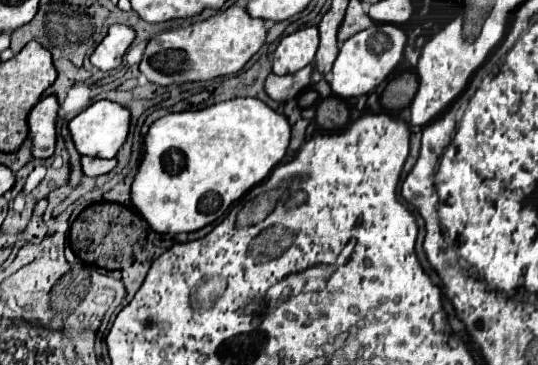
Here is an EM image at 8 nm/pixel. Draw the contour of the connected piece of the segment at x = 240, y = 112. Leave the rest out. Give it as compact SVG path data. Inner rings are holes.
M253 97L223 101L199 111L171 113L157 119L143 139L143 159L131 183L131 205L155 233L193 233L225 217L231 203L261 183L281 163L289 147L289 121Z

